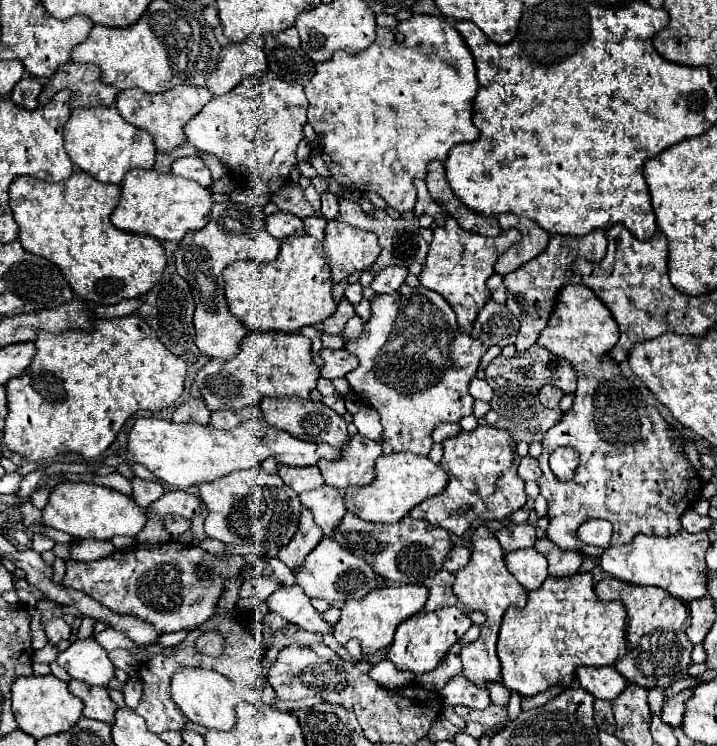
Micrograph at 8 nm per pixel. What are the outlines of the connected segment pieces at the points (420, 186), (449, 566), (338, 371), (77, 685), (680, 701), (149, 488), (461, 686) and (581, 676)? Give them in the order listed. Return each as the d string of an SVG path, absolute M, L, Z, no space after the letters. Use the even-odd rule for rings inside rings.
M414 180L414 186L418 190L418 202L414 206L414 214L416 216L422 216L422 214L430 214L430 216L436 216L440 214L440 206L432 200L428 188L426 188L426 182L424 180Z
M454 546L450 550L450 554L446 556L446 562L444 562L444 568L448 572L458 572L460 568L464 568L466 564L470 562L470 550L466 546Z
M320 350L320 356L324 360L324 368L322 368L322 376L324 378L340 378L346 376L348 372L352 372L358 366L358 358L354 354L348 354L346 350Z
M78 680L68 682L68 690L84 702L84 716L92 720L100 720L106 724L114 722L114 712L118 706L110 700L108 690L102 686L88 686Z
M682 690L680 694L674 694L666 698L664 710L662 710L662 720L670 724L674 730L680 730L682 726L682 714L684 714L684 704L692 696L692 690Z
M132 478L132 496L140 508L148 508L152 502L156 502L164 494L162 486L158 482L148 482L142 478Z
M456 676L452 678L444 690L438 692L444 704L450 706L468 706L468 708L476 708L476 710L486 710L486 706L490 706L490 696L488 690L478 690L476 684L470 684L468 678L464 676Z
M582 666L578 668L576 674L584 690L594 694L594 698L608 700L608 702L618 698L618 694L622 694L622 690L626 690L628 686L626 678L622 678L622 674L618 674L612 666L602 666L602 668Z

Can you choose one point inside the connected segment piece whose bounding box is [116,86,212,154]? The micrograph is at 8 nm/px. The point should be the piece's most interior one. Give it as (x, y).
(163, 115)

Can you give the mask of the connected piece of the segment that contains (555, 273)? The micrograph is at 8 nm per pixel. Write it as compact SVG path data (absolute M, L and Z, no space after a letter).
M594 230L588 236L552 236L548 248L520 266L518 270L504 276L504 284L508 290L506 306L508 310L520 320L520 332L516 338L518 352L526 352L530 346L536 344L540 338L542 328L546 328L546 322L550 314L554 312L554 306L558 302L560 290L570 284L570 266L576 258L586 258L590 262L600 262L606 254L606 234L602 230Z

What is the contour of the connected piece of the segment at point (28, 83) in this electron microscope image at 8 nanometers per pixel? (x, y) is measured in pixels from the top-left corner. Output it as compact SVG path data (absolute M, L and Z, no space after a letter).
M24 76L12 90L10 98L18 104L24 106L26 110L34 110L38 106L38 94L42 90L42 84L34 76Z

